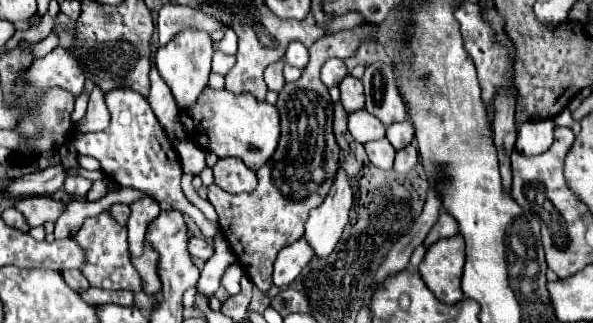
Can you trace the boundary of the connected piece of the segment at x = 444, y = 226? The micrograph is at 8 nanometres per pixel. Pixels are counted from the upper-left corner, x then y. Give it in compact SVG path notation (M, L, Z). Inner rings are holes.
M442 212L442 214L438 216L438 222L432 226L430 234L426 236L424 246L428 248L428 246L434 244L436 240L440 240L440 238L452 238L452 236L456 236L456 234L458 234L458 224L456 224L456 220L454 220L448 212Z

